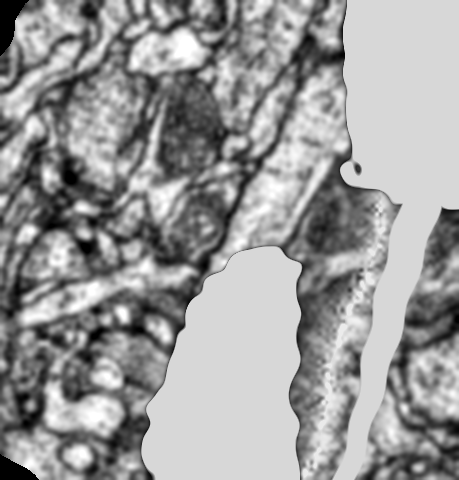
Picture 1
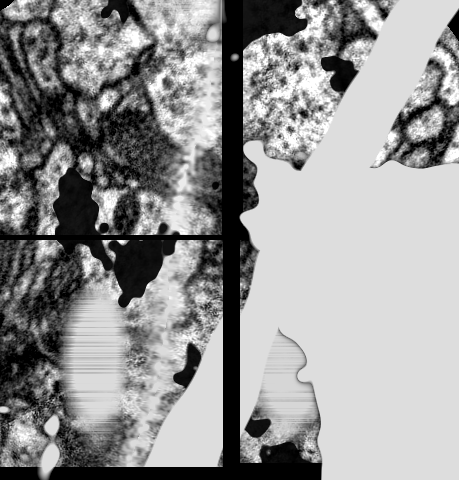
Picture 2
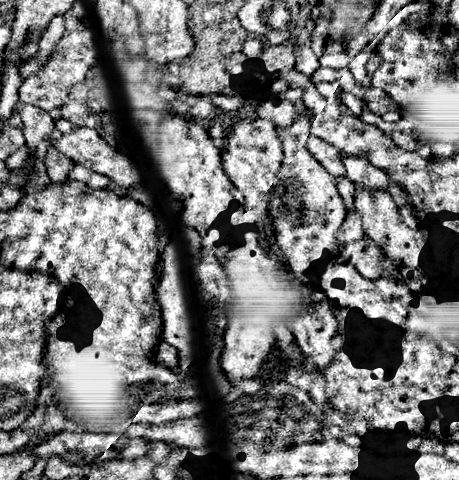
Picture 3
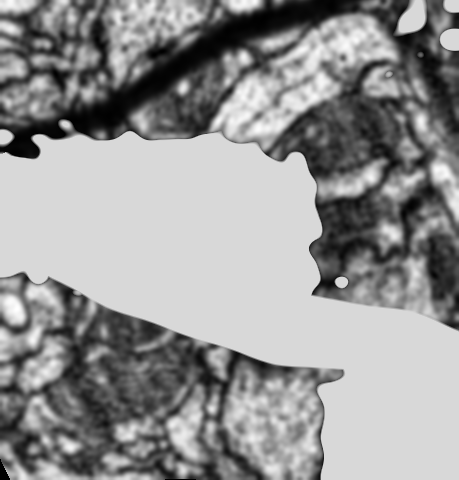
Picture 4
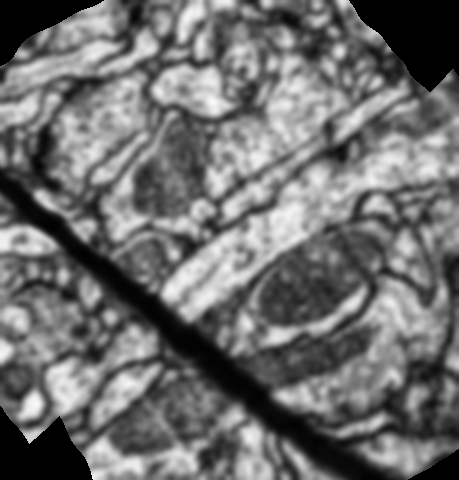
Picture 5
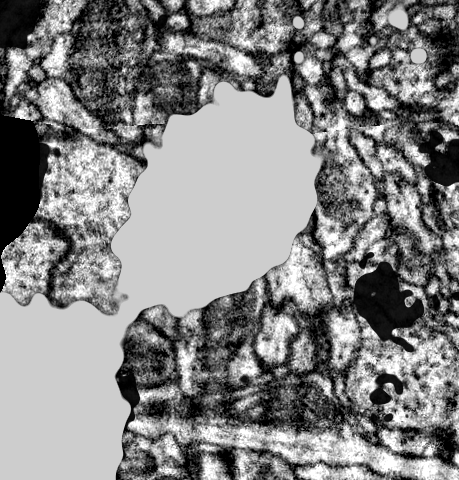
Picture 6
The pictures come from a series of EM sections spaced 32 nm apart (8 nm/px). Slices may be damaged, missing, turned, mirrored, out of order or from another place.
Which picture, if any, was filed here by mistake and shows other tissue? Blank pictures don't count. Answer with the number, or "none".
2

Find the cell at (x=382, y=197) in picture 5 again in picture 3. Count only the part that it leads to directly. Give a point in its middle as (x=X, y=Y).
(x=249, y=339)

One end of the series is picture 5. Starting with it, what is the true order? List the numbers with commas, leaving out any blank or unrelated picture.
5, 1, 4, 6, 3

